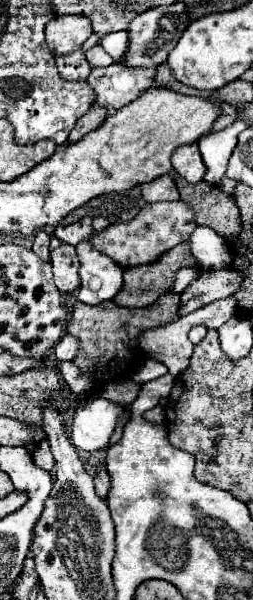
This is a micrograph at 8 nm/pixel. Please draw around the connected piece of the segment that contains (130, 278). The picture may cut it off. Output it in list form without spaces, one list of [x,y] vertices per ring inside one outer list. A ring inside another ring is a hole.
[[[188,242],[174,246],[172,250],[168,250],[166,254],[162,254],[156,262],[128,268],[124,272],[124,288],[116,294],[114,302],[118,306],[122,306],[122,308],[146,308],[146,306],[154,304],[158,300],[158,296],[162,296],[162,294],[166,294],[166,292],[172,290],[174,280],[176,280],[176,272],[180,268],[184,268],[184,266],[188,266],[188,268],[200,268],[200,264],[196,262],[196,258],[190,254]]]

